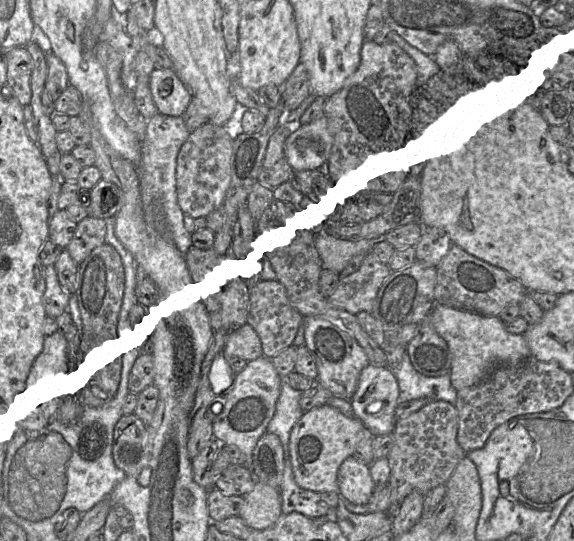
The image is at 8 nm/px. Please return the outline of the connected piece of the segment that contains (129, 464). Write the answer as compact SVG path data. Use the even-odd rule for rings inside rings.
M135 413L123 414L115 424L112 456L125 474L134 469L140 458L145 432L145 423Z

